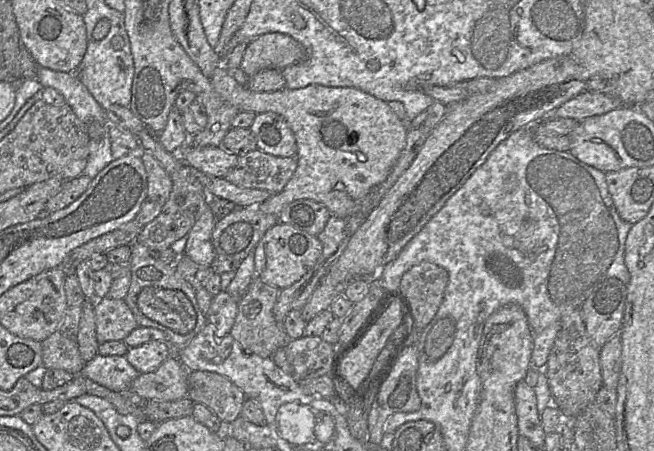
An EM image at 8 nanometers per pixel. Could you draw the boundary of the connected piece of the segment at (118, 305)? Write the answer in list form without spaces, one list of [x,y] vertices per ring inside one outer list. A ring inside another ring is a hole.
[[[97,299],[94,301],[94,312],[99,344],[124,340],[139,326],[124,299]]]

